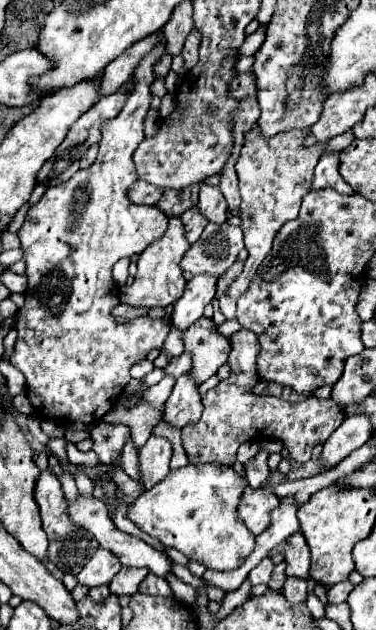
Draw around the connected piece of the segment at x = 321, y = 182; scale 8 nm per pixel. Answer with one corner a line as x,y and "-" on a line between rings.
330,153
324,155
314,171
314,179
312,179
312,187
310,191
318,191
318,189
326,189
332,187
342,195
354,195
354,189
350,189
350,185
340,177
338,173
338,153

